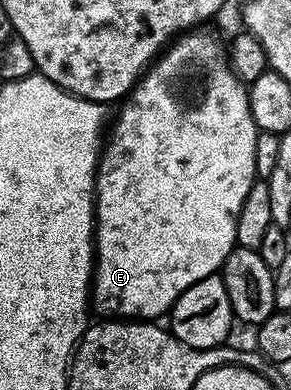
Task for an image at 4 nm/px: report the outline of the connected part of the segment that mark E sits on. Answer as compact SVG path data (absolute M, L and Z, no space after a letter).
M187 30L177 37L142 73L130 95L121 101L118 117L113 117L108 143L98 158L98 175L94 178L94 283L92 308L95 313L106 312L110 318L157 321L174 307L180 294L196 282L215 275L236 246L236 218L248 190L256 183L256 138L260 129L252 118L250 93L247 85L229 64L228 48L214 32Z

